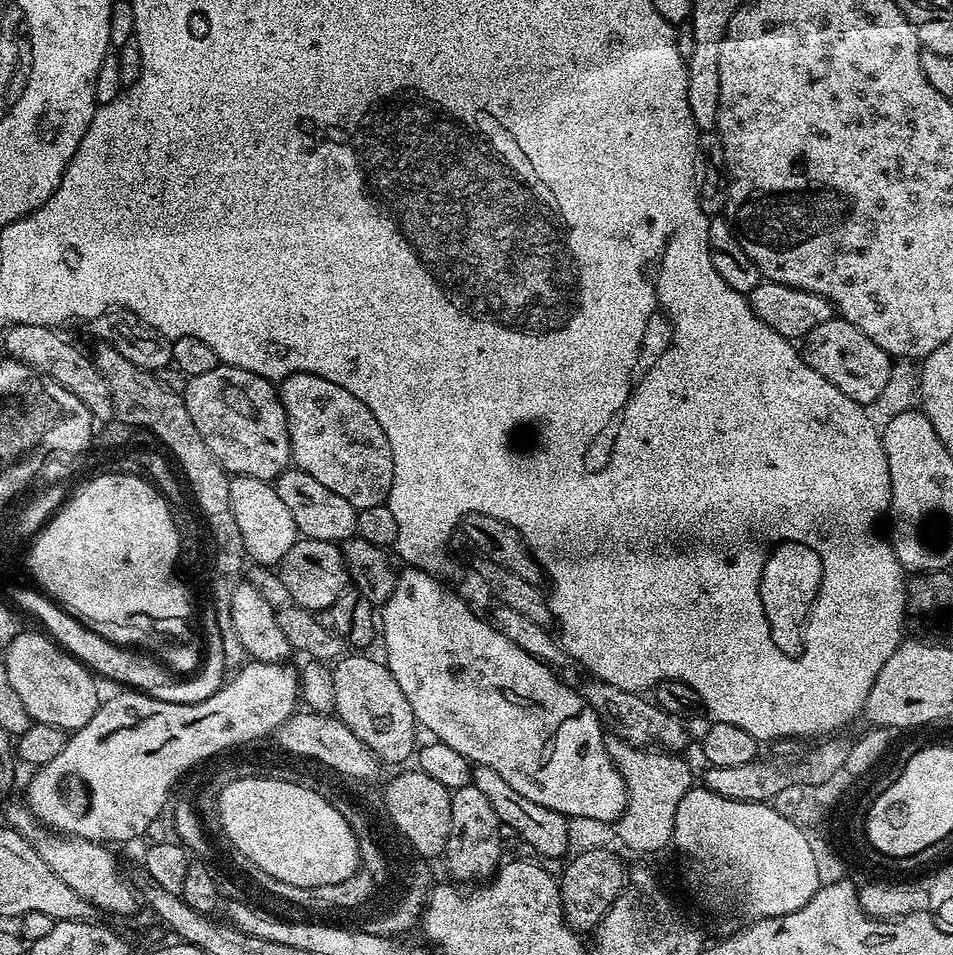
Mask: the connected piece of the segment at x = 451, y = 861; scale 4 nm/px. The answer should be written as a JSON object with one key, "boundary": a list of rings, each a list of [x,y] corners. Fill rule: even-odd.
{"boundary":[[[471,783],[452,792],[450,814],[450,838],[443,859],[448,860],[448,872],[456,882],[484,882],[496,875],[502,863],[504,848],[500,845],[502,825],[494,806]]]}

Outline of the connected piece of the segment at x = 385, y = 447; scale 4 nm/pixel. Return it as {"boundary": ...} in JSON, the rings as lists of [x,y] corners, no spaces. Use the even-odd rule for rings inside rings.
{"boundary":[[[309,372],[290,374],[285,380],[279,381],[278,391],[280,393],[280,401],[284,407],[284,413],[288,419],[292,464],[297,468],[306,470],[306,474],[318,478],[318,482],[322,482],[322,486],[334,490],[334,494],[338,494],[341,498],[346,498],[346,502],[350,502],[350,506],[354,506],[358,510],[366,506],[378,506],[385,503],[390,494],[390,486],[394,482],[394,454],[390,450],[390,442],[386,442],[386,430],[382,430],[382,426],[378,426],[378,418],[374,418],[374,414],[370,414],[368,407],[362,402],[358,402],[358,398],[354,398],[354,394],[350,394],[350,390],[342,390],[342,386],[338,386],[338,382],[326,382],[326,378]]]}

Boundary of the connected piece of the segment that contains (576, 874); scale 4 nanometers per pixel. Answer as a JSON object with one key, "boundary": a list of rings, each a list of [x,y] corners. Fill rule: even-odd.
{"boundary":[[[588,848],[574,856],[567,861],[569,864],[565,866],[564,873],[559,873],[560,897],[564,917],[570,927],[576,932],[587,934],[600,925],[610,906],[624,891],[624,864],[608,848]]]}

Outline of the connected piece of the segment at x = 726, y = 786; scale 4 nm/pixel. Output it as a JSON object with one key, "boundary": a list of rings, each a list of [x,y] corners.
{"boundary":[[[828,738],[817,743],[820,745],[809,756],[802,757],[797,764],[783,764],[780,760],[767,764],[764,758],[758,758],[754,762],[746,762],[743,766],[705,767],[703,769],[705,771],[704,780],[702,780],[703,787],[710,789],[714,794],[722,794],[722,798],[762,804],[771,801],[782,790],[796,784],[829,782],[834,774],[844,771],[844,763],[848,757],[849,745],[836,739],[840,738]]]}

